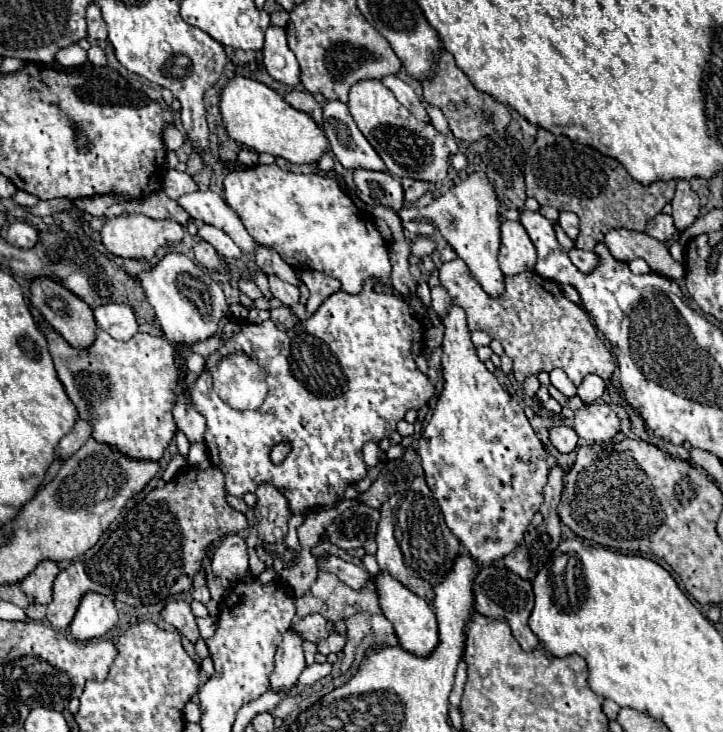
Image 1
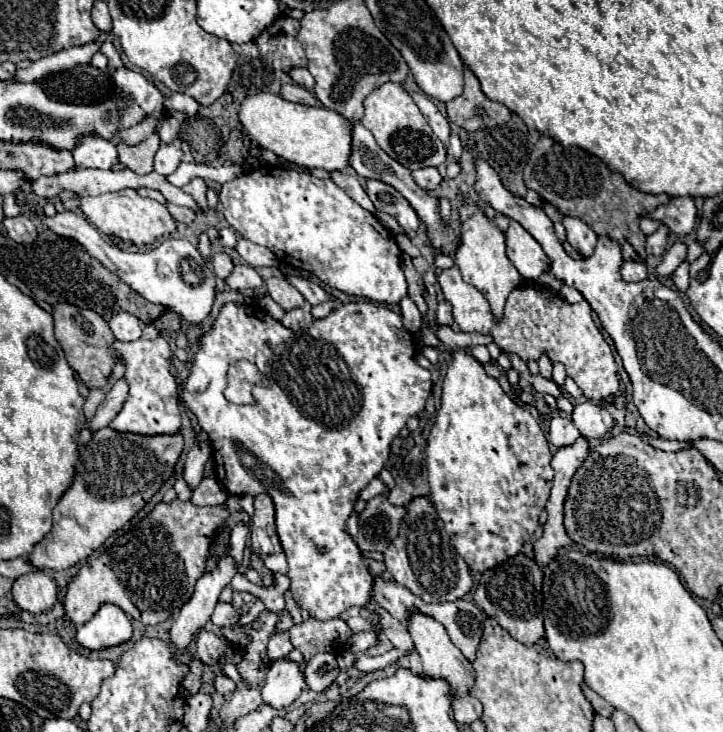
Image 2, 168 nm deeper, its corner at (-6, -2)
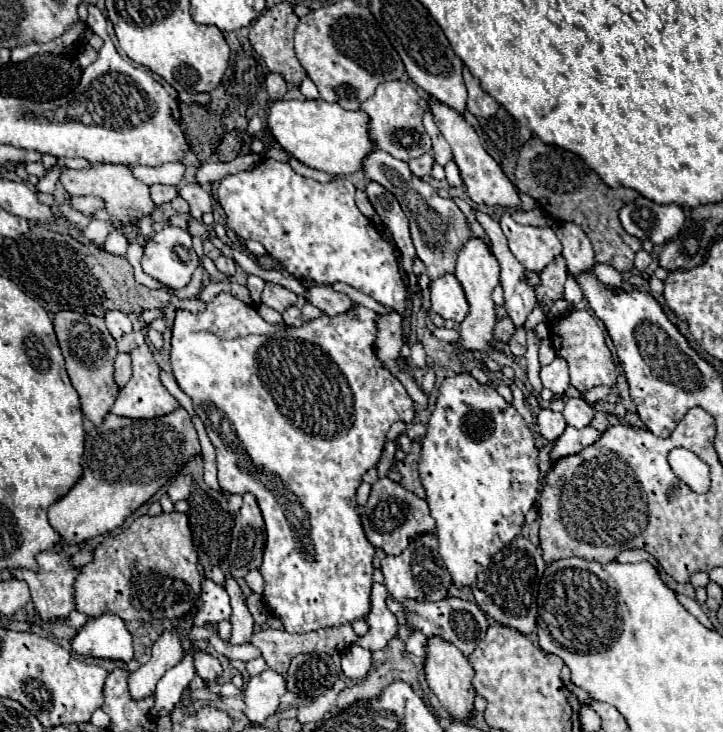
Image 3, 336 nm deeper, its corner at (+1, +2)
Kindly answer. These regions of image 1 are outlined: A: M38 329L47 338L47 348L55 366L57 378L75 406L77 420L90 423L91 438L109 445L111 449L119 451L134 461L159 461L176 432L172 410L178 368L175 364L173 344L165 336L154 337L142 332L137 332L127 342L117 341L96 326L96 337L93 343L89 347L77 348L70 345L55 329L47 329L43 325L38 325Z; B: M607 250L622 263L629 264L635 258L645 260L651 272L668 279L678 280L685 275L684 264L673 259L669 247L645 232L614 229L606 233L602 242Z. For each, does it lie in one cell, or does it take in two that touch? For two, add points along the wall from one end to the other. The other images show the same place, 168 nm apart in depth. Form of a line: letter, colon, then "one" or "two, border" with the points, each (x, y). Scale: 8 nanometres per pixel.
A: one
B: one

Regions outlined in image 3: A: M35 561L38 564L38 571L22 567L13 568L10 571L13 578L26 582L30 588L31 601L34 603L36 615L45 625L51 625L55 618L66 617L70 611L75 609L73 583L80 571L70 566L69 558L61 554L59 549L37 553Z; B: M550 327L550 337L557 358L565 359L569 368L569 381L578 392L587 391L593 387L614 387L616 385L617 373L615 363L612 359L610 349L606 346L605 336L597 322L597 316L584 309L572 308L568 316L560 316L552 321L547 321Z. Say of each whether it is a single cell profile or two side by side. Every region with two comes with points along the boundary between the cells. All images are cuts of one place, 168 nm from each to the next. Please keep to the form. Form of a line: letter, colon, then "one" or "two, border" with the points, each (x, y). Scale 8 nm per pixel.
A: one
B: one

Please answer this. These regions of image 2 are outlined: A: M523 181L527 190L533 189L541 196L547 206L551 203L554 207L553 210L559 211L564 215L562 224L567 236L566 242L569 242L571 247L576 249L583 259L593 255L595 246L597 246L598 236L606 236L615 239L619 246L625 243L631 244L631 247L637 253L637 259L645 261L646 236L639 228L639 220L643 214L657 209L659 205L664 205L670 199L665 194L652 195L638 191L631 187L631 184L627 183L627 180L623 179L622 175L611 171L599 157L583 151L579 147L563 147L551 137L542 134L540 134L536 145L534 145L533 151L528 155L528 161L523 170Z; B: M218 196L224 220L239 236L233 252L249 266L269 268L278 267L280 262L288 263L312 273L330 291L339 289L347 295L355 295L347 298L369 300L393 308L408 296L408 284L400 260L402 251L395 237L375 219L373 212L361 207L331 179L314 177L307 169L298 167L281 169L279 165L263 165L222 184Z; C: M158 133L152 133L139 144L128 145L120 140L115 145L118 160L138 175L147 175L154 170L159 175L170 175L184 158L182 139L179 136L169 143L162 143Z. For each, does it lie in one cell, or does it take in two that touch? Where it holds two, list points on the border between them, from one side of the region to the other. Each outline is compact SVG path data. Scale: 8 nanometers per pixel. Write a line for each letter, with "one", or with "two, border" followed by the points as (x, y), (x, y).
A: two, border (564, 216), (580, 218), (598, 235)
B: two, border (239, 237), (244, 237), (252, 242), (266, 246), (279, 262)
C: two, border (161, 142), (153, 155), (154, 169)

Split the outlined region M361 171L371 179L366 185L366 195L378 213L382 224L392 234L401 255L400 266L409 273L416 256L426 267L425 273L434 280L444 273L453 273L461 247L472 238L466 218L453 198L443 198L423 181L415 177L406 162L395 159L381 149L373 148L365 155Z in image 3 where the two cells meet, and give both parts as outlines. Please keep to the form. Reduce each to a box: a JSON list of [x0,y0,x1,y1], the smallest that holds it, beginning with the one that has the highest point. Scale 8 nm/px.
[[361,148,472,280],[365,180,417,274]]

